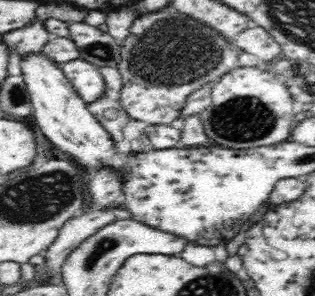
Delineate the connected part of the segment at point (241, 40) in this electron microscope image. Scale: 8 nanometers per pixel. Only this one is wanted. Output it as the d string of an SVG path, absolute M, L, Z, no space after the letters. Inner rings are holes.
M260 26L241 31L233 43L240 51L255 56L259 62L270 62L280 55L280 44Z

